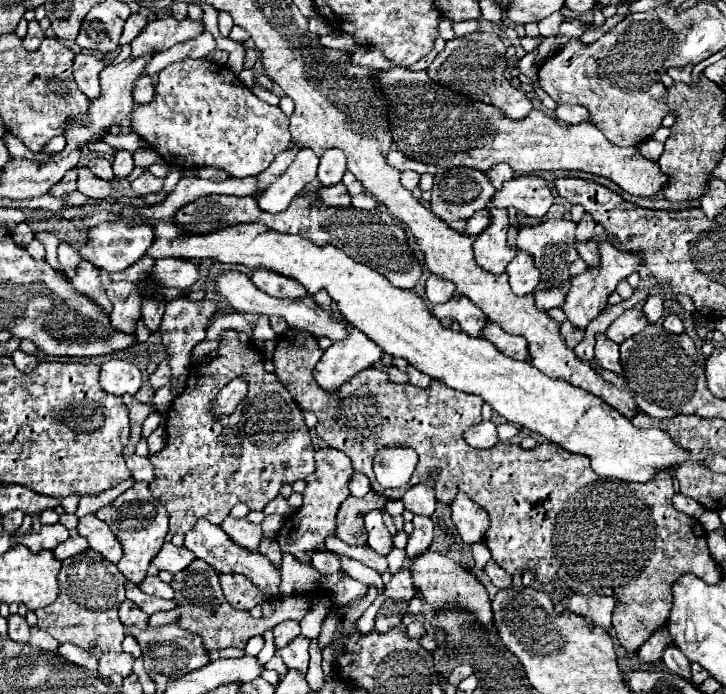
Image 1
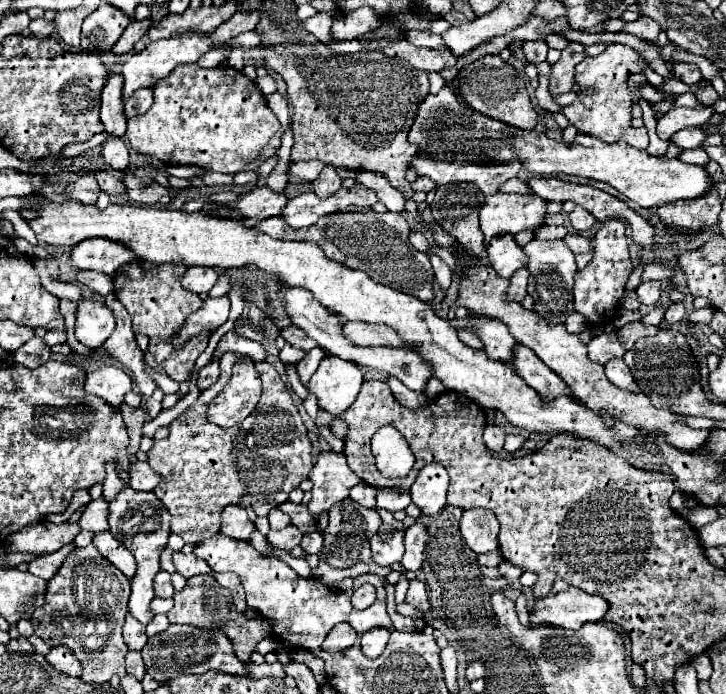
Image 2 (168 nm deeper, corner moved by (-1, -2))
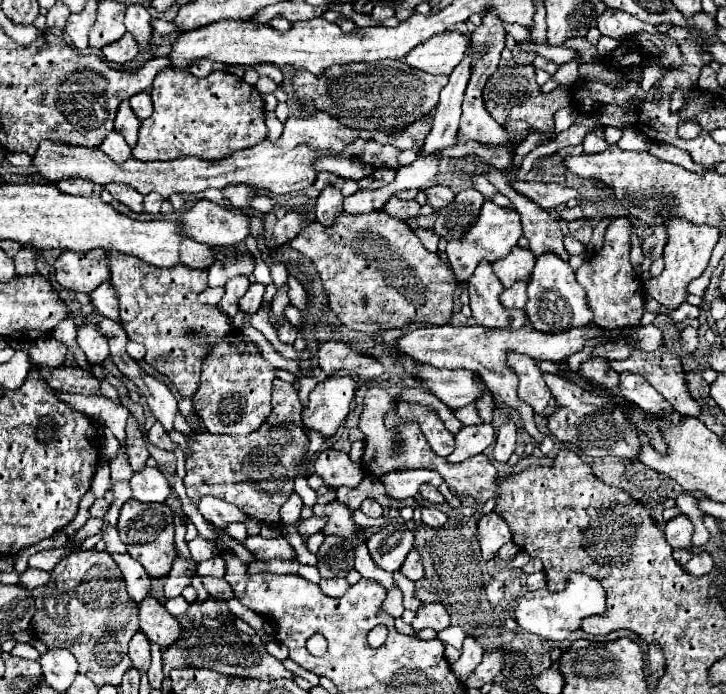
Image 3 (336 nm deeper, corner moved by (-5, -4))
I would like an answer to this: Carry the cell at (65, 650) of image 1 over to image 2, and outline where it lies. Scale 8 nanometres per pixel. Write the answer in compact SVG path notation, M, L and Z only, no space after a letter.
M59 645L59 647L51 647L51 651L45 655L45 659L49 661L49 665L69 677L81 677L81 663L75 659L75 655Z

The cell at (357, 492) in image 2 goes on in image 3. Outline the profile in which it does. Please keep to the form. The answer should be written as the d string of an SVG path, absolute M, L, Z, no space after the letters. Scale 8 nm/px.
M365 499L363 503L361 503L361 511L367 515L367 517L381 517L381 513L383 513L383 507L375 501L375 499Z

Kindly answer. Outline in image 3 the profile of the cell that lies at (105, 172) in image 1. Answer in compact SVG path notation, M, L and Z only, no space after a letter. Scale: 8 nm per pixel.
M107 185L105 187L115 201L127 205L131 211L135 213L141 213L143 211L143 195L137 193L135 189L129 189L129 187L121 187L121 185Z

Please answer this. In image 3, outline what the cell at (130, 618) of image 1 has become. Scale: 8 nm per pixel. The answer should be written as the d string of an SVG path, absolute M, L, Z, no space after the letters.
M137 631L133 635L133 639L129 641L129 657L131 657L135 669L143 669L143 671L149 669L149 663L151 663L149 639L141 631Z

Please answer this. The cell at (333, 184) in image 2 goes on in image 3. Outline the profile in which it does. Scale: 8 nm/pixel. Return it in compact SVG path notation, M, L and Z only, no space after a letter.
M325 185L319 197L315 199L315 219L323 225L331 225L333 219L343 211L341 201L343 193L335 185Z

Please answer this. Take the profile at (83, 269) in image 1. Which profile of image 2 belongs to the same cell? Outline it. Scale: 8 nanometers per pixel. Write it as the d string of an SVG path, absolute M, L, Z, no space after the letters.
M79 301L77 307L77 323L75 323L75 339L89 349L97 349L105 343L105 339L115 329L115 317L97 301Z

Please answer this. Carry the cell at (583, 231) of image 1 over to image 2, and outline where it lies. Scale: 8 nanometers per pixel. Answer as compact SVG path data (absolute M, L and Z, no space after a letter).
M575 207L571 213L569 213L569 221L571 221L571 225L577 229L577 231L585 231L585 229L589 229L593 223L595 223L595 217L589 213L589 211L585 211L583 207Z

